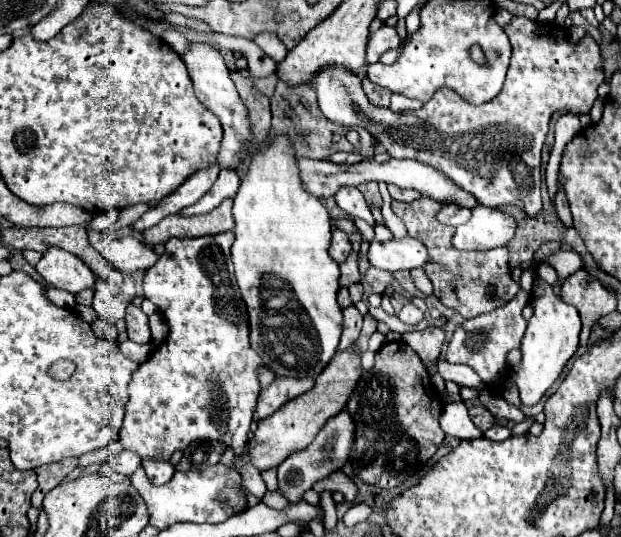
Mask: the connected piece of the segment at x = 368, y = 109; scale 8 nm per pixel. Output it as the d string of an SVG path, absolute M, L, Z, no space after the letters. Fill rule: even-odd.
M512 17L510 23L504 27L510 43L512 43L512 61L504 81L502 91L484 105L470 105L464 101L458 93L452 89L440 89L436 91L434 99L430 99L418 113L406 111L406 113L392 113L390 109L374 107L364 89L360 79L344 69L344 67L326 67L316 75L316 79L310 83L318 93L318 105L322 113L336 125L362 125L368 129L368 133L384 145L390 157L396 159L416 159L422 163L428 163L440 171L444 171L454 183L460 183L464 191L472 191L476 199L480 199L482 205L488 207L502 207L502 205L516 205L520 207L528 217L538 217L542 211L542 199L540 199L540 153L544 147L544 139L548 133L548 123L554 113L564 113L574 109L576 113L588 113L592 103L598 97L598 87L604 83L604 71L602 71L602 57L598 43L586 33L578 43L570 41L570 33L566 27L558 23L540 23L526 17ZM530 65L530 81L526 83L526 67ZM496 125L496 131L482 131L484 127Z

